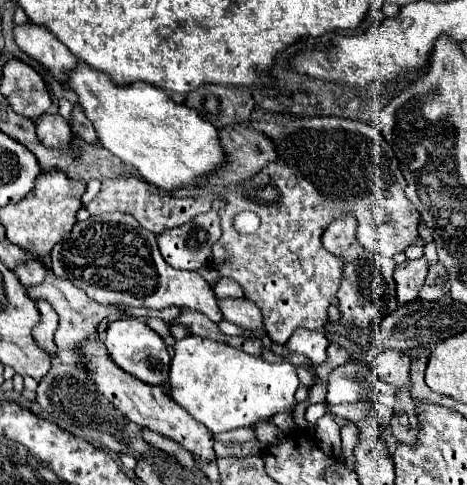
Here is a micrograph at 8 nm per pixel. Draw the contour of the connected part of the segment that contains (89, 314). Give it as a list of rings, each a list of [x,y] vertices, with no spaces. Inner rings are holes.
[[[52,272],[46,276],[46,282],[38,284],[38,286],[32,286],[28,292],[28,296],[36,296],[36,298],[44,298],[48,300],[54,310],[58,312],[60,316],[60,324],[58,324],[58,330],[54,334],[54,344],[58,348],[56,352],[56,358],[62,362],[62,364],[70,364],[82,372],[86,372],[86,362],[88,358],[82,354],[82,344],[86,342],[94,342],[94,340],[100,340],[98,338],[98,324],[108,318],[108,316],[122,316],[120,308],[118,306],[104,306],[104,304],[98,304],[94,300],[90,300],[80,288],[76,288],[72,282],[68,280],[60,280],[56,278]]]

